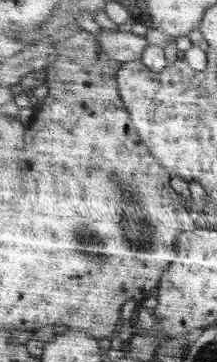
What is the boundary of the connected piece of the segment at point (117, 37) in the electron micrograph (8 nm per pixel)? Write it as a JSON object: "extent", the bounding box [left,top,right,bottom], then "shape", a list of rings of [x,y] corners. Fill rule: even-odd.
{"extent":[97,28,152,64],"shape":[[[101,28],[97,38],[111,58],[122,61],[124,64],[142,59],[145,49],[152,44],[148,35],[141,36],[132,31],[121,32],[118,29]]]}

